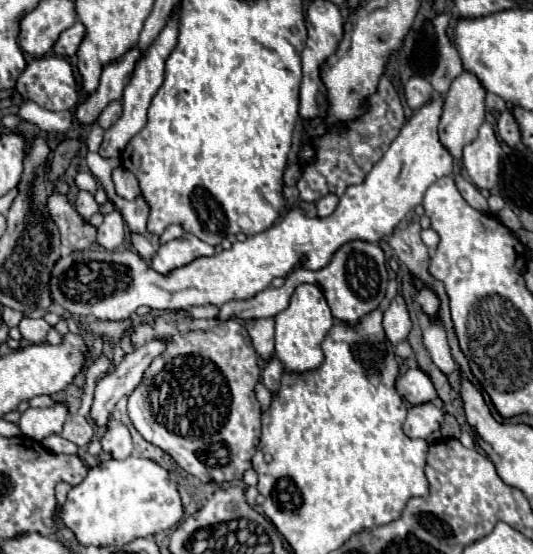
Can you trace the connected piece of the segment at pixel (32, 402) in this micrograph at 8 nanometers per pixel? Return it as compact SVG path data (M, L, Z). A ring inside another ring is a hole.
M41 395L41 397L35 397L35 399L29 399L29 401L21 403L21 405L19 405L19 411L25 411L27 407L49 407L51 403L55 403L51 397Z

